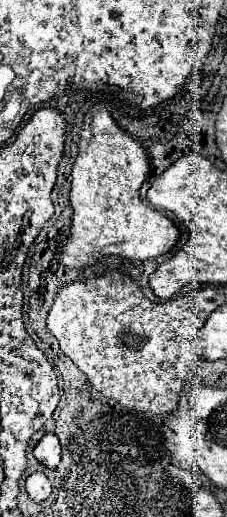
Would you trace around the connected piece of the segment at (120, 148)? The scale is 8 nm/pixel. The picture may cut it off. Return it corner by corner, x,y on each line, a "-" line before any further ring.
93,105
83,121
83,127
79,131
79,155
73,163
73,183
71,183
71,207
73,207
73,217
71,217
71,229
69,229
69,243
57,249
55,259
71,269
83,269
87,265
97,263
103,257
125,257
131,261
145,261
151,257
159,257
167,253
177,237
179,231
173,225
171,219
161,215
159,211
143,205
139,197
139,189
145,181
145,175
149,171
149,157
145,149
133,141
109,115
109,111
103,105

